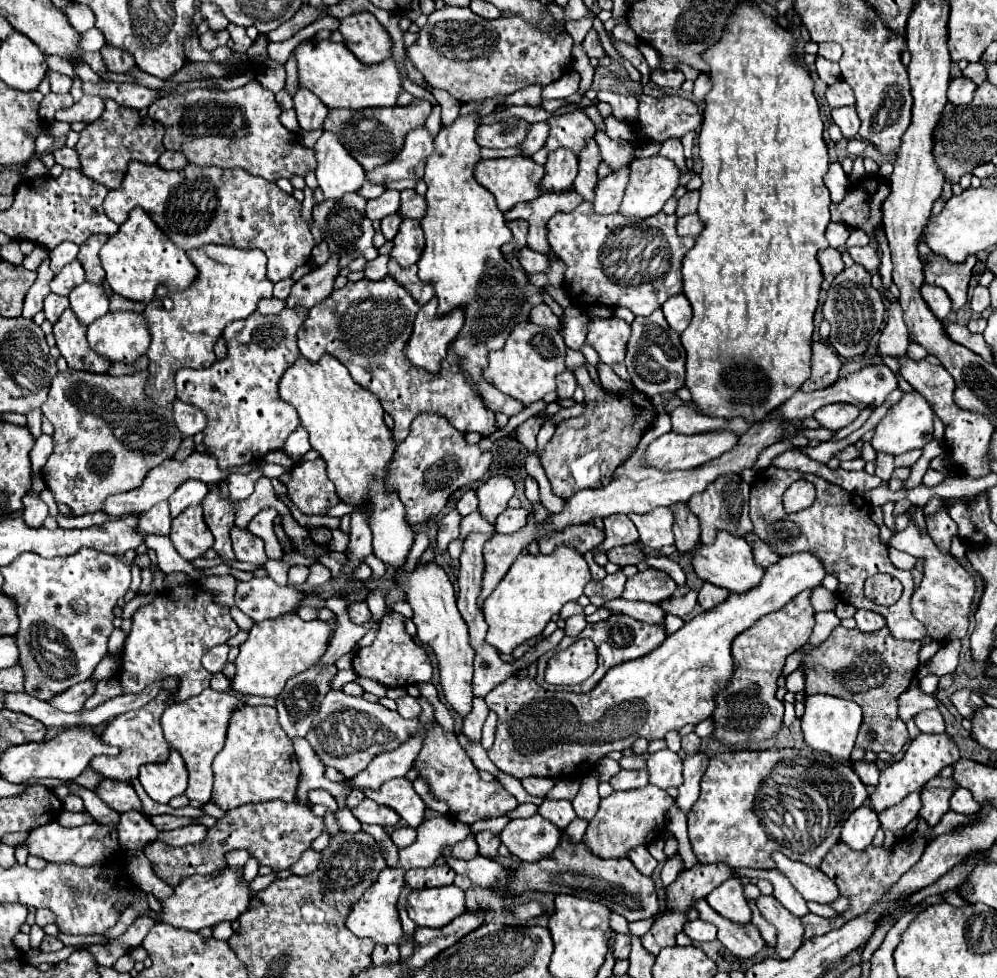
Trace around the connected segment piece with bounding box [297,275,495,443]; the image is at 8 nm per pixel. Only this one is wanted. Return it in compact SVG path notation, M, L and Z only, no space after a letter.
M389 275L381 281L363 279L347 283L309 311L297 333L299 351L309 361L317 361L325 353L337 357L349 369L353 381L377 395L385 413L395 419L393 439L399 443L409 435L409 425L421 413L437 413L461 433L477 431L491 435L495 431L495 413L483 405L479 393L467 383L453 351L449 351L441 367L439 381L427 371L415 369L405 359L403 347L413 331L417 311L419 305L413 297Z

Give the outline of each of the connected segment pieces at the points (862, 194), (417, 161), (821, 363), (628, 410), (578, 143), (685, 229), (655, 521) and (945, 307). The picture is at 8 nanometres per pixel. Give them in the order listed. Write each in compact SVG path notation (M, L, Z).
M865 175L857 185L849 187L849 193L841 203L831 203L831 221L839 221L851 229L863 229L873 243L877 243L877 231L883 229L883 201L889 197L891 187L881 177Z
M425 127L413 129L403 143L403 149L383 165L377 165L365 177L377 185L387 185L389 181L399 179L421 179L425 159L433 153L433 137L427 133Z
M817 341L817 343L811 345L811 349L813 349L811 375L799 389L803 393L819 391L819 389L825 389L825 387L833 385L833 381L837 381L837 373L841 369L839 355L827 343Z
M579 367L575 377L585 391L587 407L579 417L561 421L555 427L555 435L547 443L545 455L541 457L541 465L551 481L553 493L561 499L571 497L581 489L607 485L613 477L613 471L631 455L633 447L657 417L651 399L639 391L617 395L607 393L593 383L585 367Z
M579 109L563 115L551 115L545 123L549 125L549 137L545 141L547 151L563 147L573 153L581 153L587 147L587 139L591 139L597 131L593 121Z
M693 213L693 215L687 215L687 217L677 219L677 235L697 239L701 231L703 231L703 223L699 221L699 217L697 217L695 213Z
M653 509L649 513L637 515L637 513L629 513L629 519L635 523L637 531L639 531L639 541L649 547L649 549L661 549L665 545L675 545L673 539L673 513L671 509Z
M927 283L921 287L921 295L923 295L925 303L929 305L929 309L933 311L933 315L939 317L941 321L945 321L947 315L949 315L949 311L951 311L951 299L949 299L949 295L943 289L937 289L937 287L927 285Z

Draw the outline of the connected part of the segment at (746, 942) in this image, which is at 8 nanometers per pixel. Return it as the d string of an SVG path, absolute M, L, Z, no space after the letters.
M705 899L693 901L691 907L699 911L699 919L703 919L703 921L707 921L707 923L713 923L713 925L719 929L717 939L719 939L733 955L737 955L737 957L741 957L741 959L751 959L751 957L755 957L755 955L761 951L761 947L765 945L765 941L763 941L761 935L759 935L759 929L757 929L753 923L749 923L749 925L737 925L735 921L729 921L729 919L721 917L715 909L711 909Z

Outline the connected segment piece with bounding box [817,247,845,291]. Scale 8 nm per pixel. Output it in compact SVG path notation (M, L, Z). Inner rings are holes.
M827 247L827 249L819 251L817 259L819 259L819 265L821 265L821 273L823 273L823 289L827 291L831 281L845 269L843 259L841 259L841 251Z

